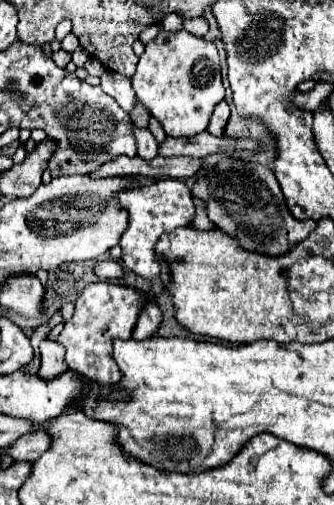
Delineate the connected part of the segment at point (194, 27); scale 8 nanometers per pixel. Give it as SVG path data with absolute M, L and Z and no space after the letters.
M199 17L185 20L183 29L197 37L203 37L209 31L209 24L205 18Z

